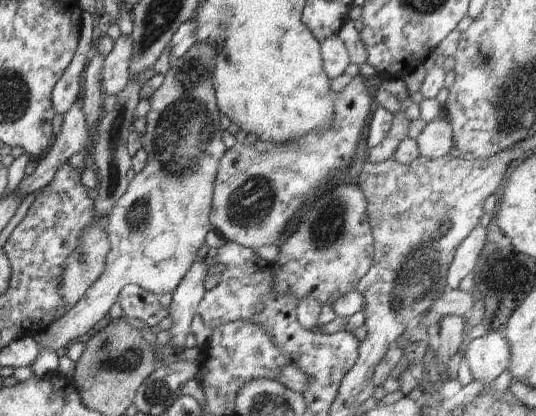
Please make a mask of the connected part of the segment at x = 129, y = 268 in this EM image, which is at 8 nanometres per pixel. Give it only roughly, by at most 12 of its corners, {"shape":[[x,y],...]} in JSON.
{"shape":[[199,41],[150,97],[106,271],[32,338],[61,354],[124,286],[172,293],[213,228],[226,151]]}

